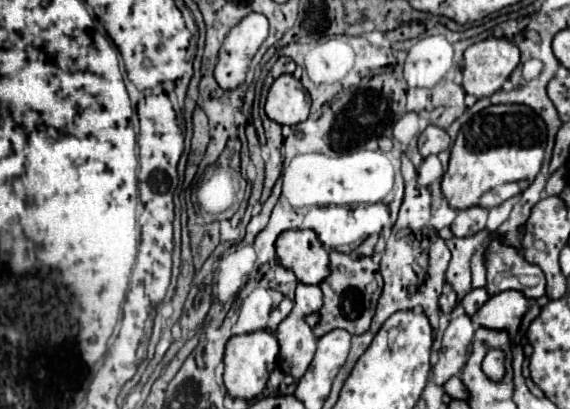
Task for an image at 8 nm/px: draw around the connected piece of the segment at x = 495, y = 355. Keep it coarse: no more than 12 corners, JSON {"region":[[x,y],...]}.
{"region":[[492,349],[482,361],[490,381],[500,381],[506,373],[504,351]]}

